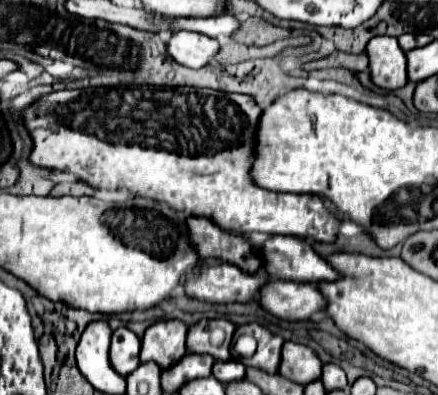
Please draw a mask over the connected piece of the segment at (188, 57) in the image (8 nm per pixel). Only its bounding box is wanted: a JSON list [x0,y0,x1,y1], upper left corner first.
[166,30,218,68]

